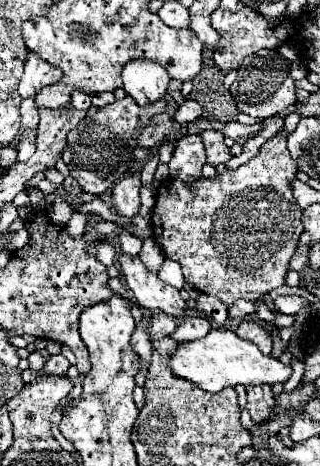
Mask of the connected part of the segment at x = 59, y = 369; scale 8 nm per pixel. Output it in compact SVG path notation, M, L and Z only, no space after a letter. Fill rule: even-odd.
M61 353L53 355L43 367L43 371L49 375L67 375L67 369L69 369L69 361Z

